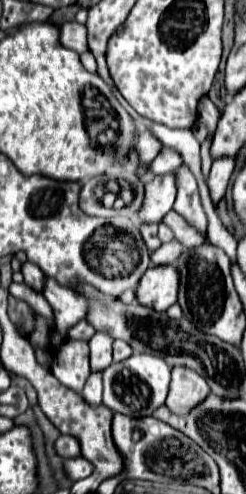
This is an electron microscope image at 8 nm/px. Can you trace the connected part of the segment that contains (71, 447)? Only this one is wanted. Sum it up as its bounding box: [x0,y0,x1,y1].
[54,435,80,459]

